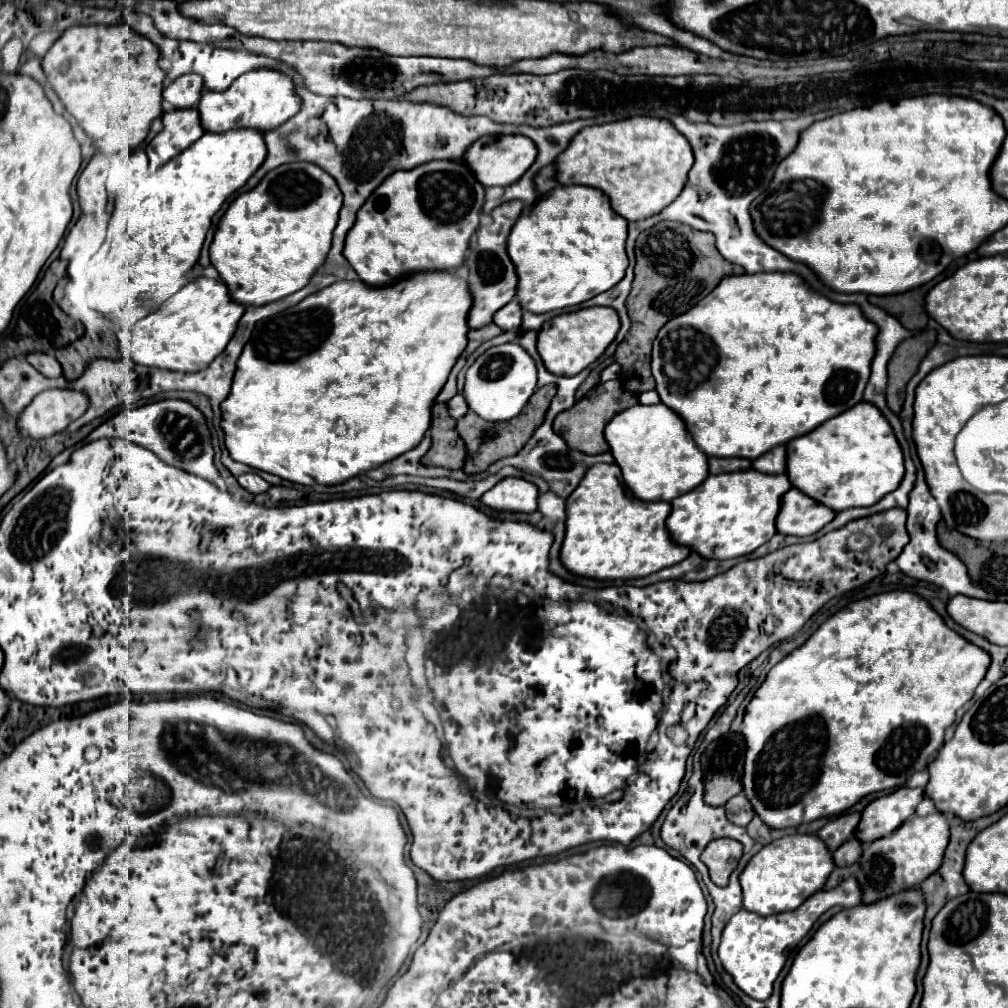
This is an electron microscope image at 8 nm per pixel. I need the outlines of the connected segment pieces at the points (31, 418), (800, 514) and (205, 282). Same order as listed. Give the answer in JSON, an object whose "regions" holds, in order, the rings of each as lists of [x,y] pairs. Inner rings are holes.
{"regions":[[[[56,388],[56,390],[44,390],[44,394],[38,394],[30,406],[20,414],[18,418],[18,428],[22,434],[30,438],[46,438],[52,434],[58,434],[68,428],[70,422],[78,420],[86,410],[88,410],[88,396],[80,390],[70,390],[70,388]]],[[[790,488],[784,494],[780,514],[776,518],[776,526],[780,534],[790,536],[812,536],[822,530],[828,522],[832,522],[836,510],[822,506],[820,502],[812,500],[798,488]]],[[[200,276],[166,298],[156,312],[134,322],[130,328],[122,328],[118,334],[120,350],[124,356],[144,366],[176,372],[204,370],[204,366],[224,352],[242,314],[244,306],[230,298],[224,282]]]]}

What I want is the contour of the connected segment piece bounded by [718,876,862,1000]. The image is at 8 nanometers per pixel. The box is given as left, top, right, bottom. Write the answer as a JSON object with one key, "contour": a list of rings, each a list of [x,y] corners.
{"contour":[[[850,876],[842,884],[838,884],[832,890],[820,890],[812,894],[802,906],[798,906],[792,912],[780,912],[772,916],[758,916],[750,910],[740,910],[730,918],[722,932],[722,942],[718,948],[718,956],[726,968],[726,972],[732,974],[738,988],[742,988],[748,996],[756,1000],[766,1000],[772,994],[772,984],[778,978],[780,970],[784,968],[788,954],[800,944],[800,940],[810,932],[812,924],[818,920],[820,914],[824,914],[832,906],[844,906],[852,908],[862,902],[862,890],[856,880],[856,876]]]}

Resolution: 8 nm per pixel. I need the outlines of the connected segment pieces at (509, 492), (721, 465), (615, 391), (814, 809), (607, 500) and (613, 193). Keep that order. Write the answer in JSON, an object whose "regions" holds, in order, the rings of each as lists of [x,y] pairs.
{"regions":[[[[504,478],[490,488],[482,502],[504,512],[534,512],[538,508],[538,488],[524,478]]],[[[710,458],[710,474],[722,474],[722,472],[738,472],[748,470],[752,466],[752,460],[748,458]]],[[[620,380],[602,382],[594,390],[590,390],[582,400],[578,400],[572,408],[564,410],[554,420],[554,430],[570,444],[570,448],[576,448],[586,454],[602,454],[602,452],[610,450],[610,446],[604,438],[604,426],[614,418],[616,412],[622,412],[634,404],[638,404],[638,396],[630,390],[624,390],[624,384]]],[[[892,590],[892,592],[876,594],[848,604],[846,608],[832,614],[800,648],[792,650],[784,660],[780,660],[768,672],[768,678],[764,680],[764,684],[758,688],[758,692],[746,706],[744,730],[742,730],[746,738],[746,762],[744,762],[744,776],[742,776],[746,798],[752,802],[756,814],[762,818],[764,824],[768,824],[770,828],[788,828],[788,826],[798,826],[824,816],[842,814],[866,794],[904,786],[906,780],[914,772],[924,770],[928,764],[928,758],[938,752],[938,748],[944,742],[946,728],[956,720],[956,710],[962,708],[974,696],[974,690],[986,676],[990,662],[992,658],[988,652],[984,652],[982,648],[974,646],[972,642],[956,634],[952,628],[948,628],[942,616],[928,604],[928,600],[924,600],[914,592]]],[[[596,464],[584,476],[584,482],[566,500],[566,538],[562,542],[562,564],[578,574],[596,580],[642,578],[688,558],[688,546],[672,540],[666,518],[672,512],[670,502],[644,502],[634,498],[620,482],[618,464]]],[[[632,116],[608,124],[588,126],[580,130],[570,142],[570,146],[564,150],[564,154],[556,158],[560,184],[582,184],[602,190],[610,198],[612,208],[630,222],[650,218],[662,212],[668,204],[672,204],[674,198],[680,196],[692,164],[694,154],[684,134],[680,134],[670,120],[654,116]]]]}

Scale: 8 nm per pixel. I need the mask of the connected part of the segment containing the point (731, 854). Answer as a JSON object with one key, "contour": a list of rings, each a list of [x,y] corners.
{"contour":[[[718,838],[712,840],[704,852],[702,862],[706,864],[710,878],[716,886],[726,886],[732,870],[736,868],[738,860],[742,856],[742,844],[732,838]]]}

